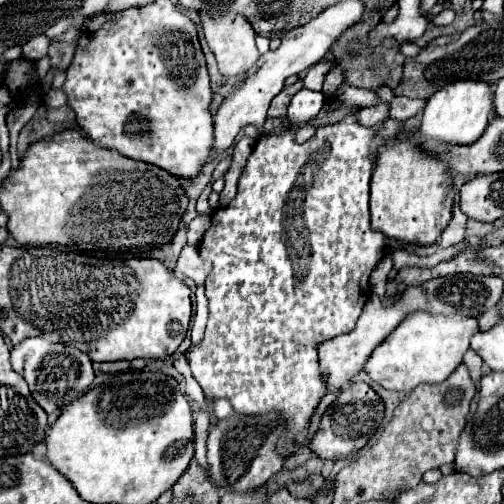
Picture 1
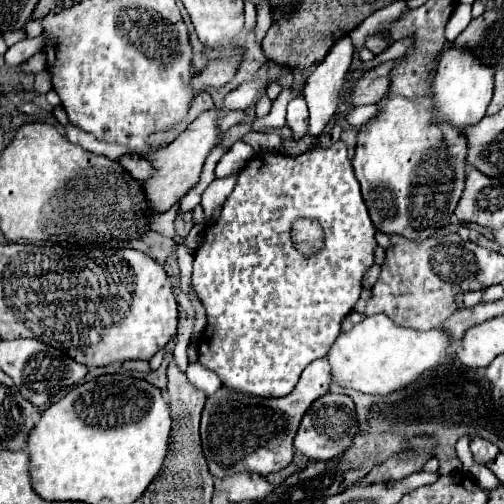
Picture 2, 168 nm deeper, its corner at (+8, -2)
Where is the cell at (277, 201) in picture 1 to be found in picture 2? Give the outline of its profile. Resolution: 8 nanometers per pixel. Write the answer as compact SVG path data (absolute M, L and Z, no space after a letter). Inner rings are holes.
M334 142L332 146L324 148L324 146L316 146L296 158L290 158L286 154L280 154L280 152L264 152L264 154L256 154L252 160L248 160L248 164L244 166L244 170L238 172L238 178L236 178L236 186L232 190L232 194L226 198L224 206L222 206L222 212L218 216L218 220L214 220L210 226L206 226L206 232L204 232L204 242L200 244L200 248L196 250L196 256L194 256L194 274L192 274L192 288L194 292L198 294L200 302L204 304L206 308L206 316L208 316L208 324L206 324L206 330L202 334L202 340L200 340L200 346L198 346L198 362L212 370L214 374L218 374L218 378L222 380L222 386L228 386L230 390L234 392L240 392L240 394L252 394L252 396L260 396L260 398L282 398L286 394L290 394L298 380L300 380L300 374L302 370L316 358L322 358L328 354L332 342L338 338L340 334L340 324L342 320L346 318L346 314L350 314L350 310L354 308L354 304L358 302L360 298L360 292L362 292L362 278L366 274L366 270L374 264L374 250L376 250L378 242L376 242L376 228L368 216L368 210L366 210L366 204L362 200L362 194L360 194L360 184L354 176L354 170L352 170L352 162L348 158L348 146L344 142ZM298 218L310 218L310 220L316 220L322 230L324 230L324 246L310 254L310 256L304 256L296 244L292 242L292 224L298 220Z

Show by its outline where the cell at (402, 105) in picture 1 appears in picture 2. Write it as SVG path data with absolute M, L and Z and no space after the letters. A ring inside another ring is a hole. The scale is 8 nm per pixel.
M358 106L346 114L346 120L352 126L362 126L368 120L372 120L376 114L378 114L378 106Z

